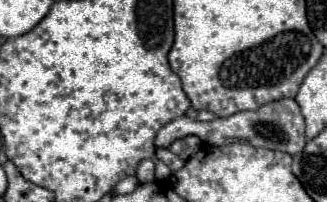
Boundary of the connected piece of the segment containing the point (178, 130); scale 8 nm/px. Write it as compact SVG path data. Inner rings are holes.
M284 98L284 100L278 100L278 102L270 102L266 106L260 106L260 110L236 112L236 114L232 114L228 118L214 118L212 122L198 122L198 120L192 120L190 116L176 118L174 122L168 122L156 134L154 144L156 144L156 148L168 148L174 140L190 136L190 134L196 134L198 138L202 138L202 142L214 144L214 146L222 146L222 144L228 144L228 142L234 142L234 140L248 140L254 146L288 152L292 156L304 150L304 118L300 114L298 102L290 100L290 98Z

